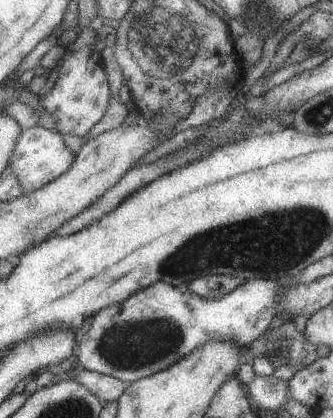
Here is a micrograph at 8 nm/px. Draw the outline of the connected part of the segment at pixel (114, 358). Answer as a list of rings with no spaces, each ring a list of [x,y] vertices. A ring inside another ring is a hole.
[[[249,280],[242,282],[230,293],[217,299],[203,299],[188,289],[173,287],[156,281],[144,289],[138,289],[118,305],[110,305],[90,319],[90,328],[73,348],[80,369],[114,377],[125,385],[153,375],[176,364],[182,357],[192,353],[192,349],[204,345],[206,341],[234,341],[238,347],[249,346],[270,327],[276,316],[276,297],[281,283],[274,280]]]

